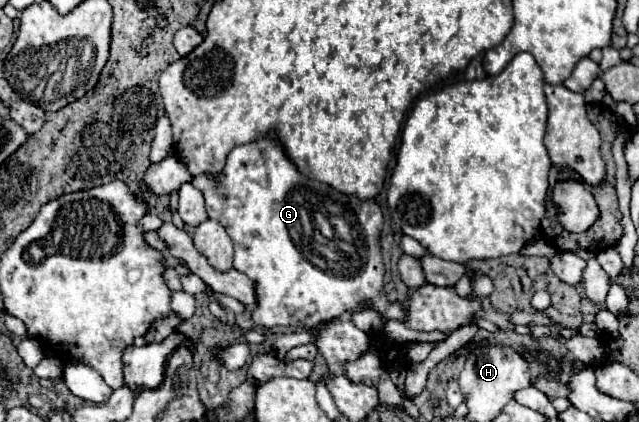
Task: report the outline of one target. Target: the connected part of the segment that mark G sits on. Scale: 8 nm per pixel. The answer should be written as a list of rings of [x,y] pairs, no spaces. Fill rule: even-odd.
[[[269,132],[249,144],[235,146],[229,152],[227,164],[219,174],[199,174],[191,180],[191,184],[203,192],[207,216],[223,224],[227,234],[231,236],[235,246],[233,268],[247,274],[253,280],[257,308],[251,312],[251,316],[255,324],[263,328],[315,328],[347,310],[361,310],[363,302],[367,302],[371,310],[375,310],[383,318],[385,324],[389,320],[405,322],[409,318],[407,308],[403,308],[399,300],[391,302],[385,292],[385,264],[379,244],[383,228],[381,206],[375,200],[361,200],[353,194],[343,194],[325,182],[311,182],[287,156],[275,132]],[[317,214],[323,216],[323,224],[327,222],[331,232],[319,230],[321,222],[317,220]],[[327,240],[341,240],[345,244],[327,244]]]

